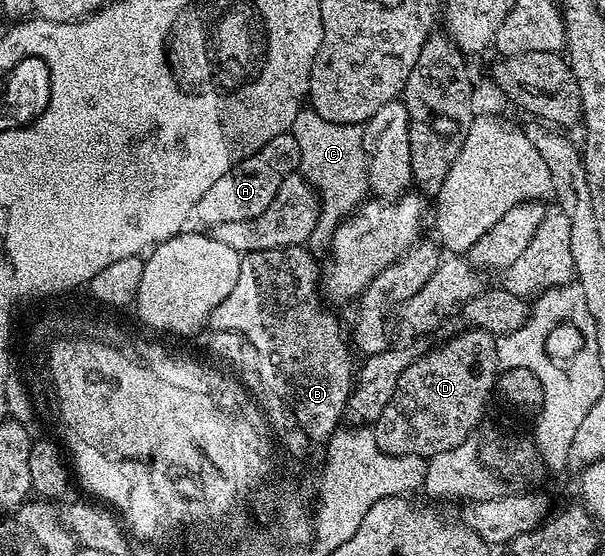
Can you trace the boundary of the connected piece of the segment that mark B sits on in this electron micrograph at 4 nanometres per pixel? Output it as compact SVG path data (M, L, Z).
M300 245L245 254L240 263L236 287L232 287L228 299L224 299L224 303L212 311L209 328L216 333L236 331L244 335L252 347L256 347L256 376L280 400L290 404L298 428L307 434L311 442L317 443L333 437L343 424L342 413L344 417L352 392L352 369L350 373L350 349L346 346L342 325L334 318L333 311L326 309L327 302L320 288L320 265L318 269L313 255L309 248Z

